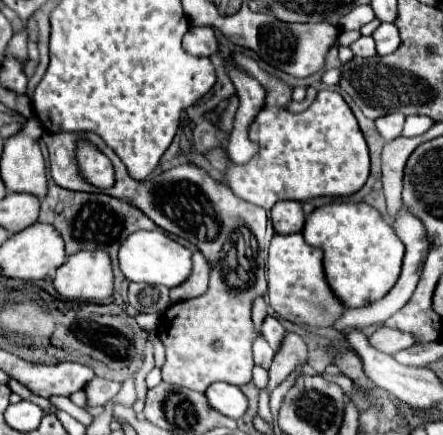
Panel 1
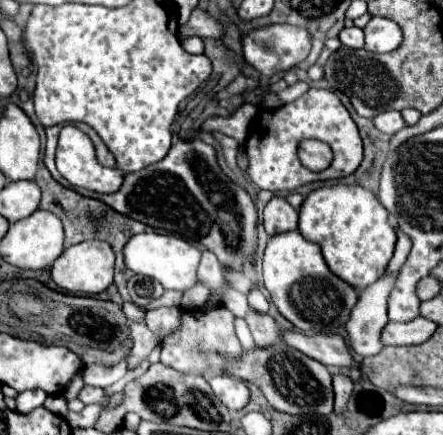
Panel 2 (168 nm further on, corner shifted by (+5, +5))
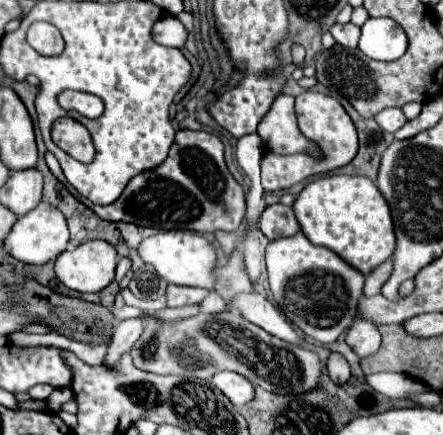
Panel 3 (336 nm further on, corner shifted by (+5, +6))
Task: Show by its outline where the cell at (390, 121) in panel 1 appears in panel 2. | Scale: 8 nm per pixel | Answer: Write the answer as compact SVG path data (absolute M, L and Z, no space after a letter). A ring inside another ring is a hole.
M385 111L385 113L377 115L377 117L373 119L373 123L375 123L375 127L377 127L381 133L385 133L385 135L395 135L399 129L405 127L403 117L401 117L399 111Z

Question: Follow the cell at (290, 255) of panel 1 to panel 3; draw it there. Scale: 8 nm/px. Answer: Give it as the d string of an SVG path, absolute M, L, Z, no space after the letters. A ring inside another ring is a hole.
M297 232L295 236L269 242L265 258L275 302L305 336L321 344L333 344L353 324L365 276L345 264L335 252L311 244L303 232Z

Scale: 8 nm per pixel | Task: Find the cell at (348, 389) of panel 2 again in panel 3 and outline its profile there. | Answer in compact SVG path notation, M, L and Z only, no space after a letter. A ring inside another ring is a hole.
M331 352L331 356L327 358L327 374L335 384L345 384L349 380L349 364L347 360L339 354L339 352Z

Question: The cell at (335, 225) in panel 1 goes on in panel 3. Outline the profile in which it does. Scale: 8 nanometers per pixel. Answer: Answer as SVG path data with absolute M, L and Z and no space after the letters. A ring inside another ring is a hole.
M327 176L307 184L293 202L293 212L303 234L317 246L339 254L363 274L383 264L395 250L393 222L387 200L373 180L365 176Z

